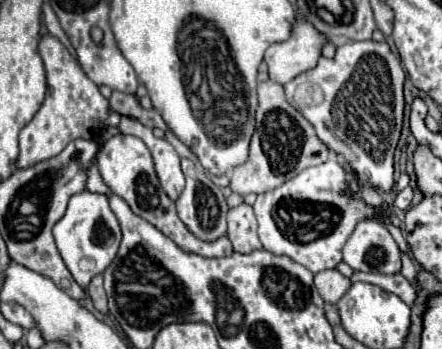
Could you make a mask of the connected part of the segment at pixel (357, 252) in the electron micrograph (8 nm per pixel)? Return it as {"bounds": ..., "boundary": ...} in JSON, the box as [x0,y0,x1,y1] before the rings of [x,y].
{"bounds":[343,219,401,275],"boundary":[[[363,219],[343,247],[343,261],[355,271],[393,275],[401,271],[401,251],[383,223]]]}

